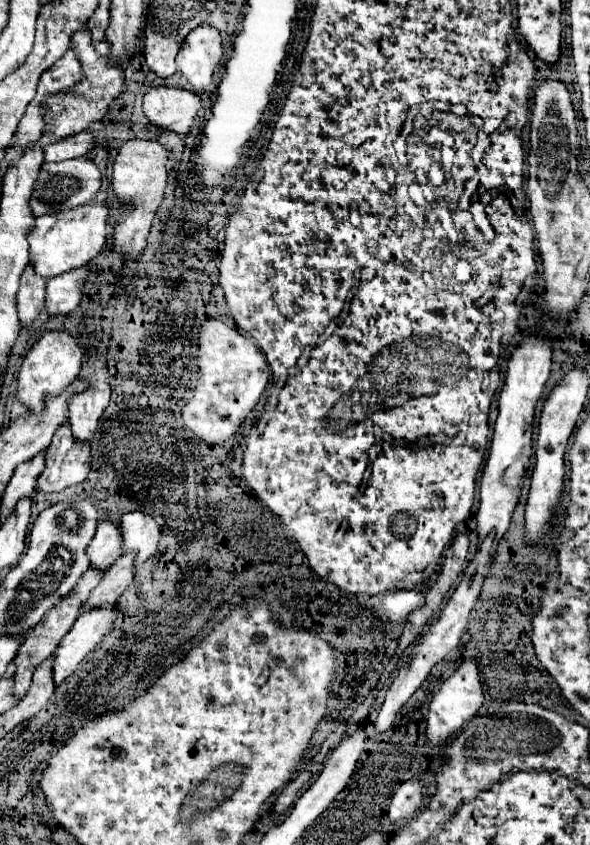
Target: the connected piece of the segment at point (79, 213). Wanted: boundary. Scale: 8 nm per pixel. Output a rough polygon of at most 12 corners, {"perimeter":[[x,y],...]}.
{"perimeter":[[108,207],[36,217],[30,267],[44,279],[102,251]]}

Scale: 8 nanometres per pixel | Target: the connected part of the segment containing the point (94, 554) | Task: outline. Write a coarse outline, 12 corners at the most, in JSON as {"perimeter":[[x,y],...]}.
{"perimeter":[[102,521],[86,549],[106,571],[124,551],[118,521]]}

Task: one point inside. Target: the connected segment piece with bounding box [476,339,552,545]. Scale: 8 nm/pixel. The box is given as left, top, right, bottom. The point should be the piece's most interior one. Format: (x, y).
(529, 367)

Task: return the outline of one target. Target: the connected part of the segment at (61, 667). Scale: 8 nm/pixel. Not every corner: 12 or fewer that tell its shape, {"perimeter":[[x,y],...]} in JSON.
{"perimeter":[[116,611],[82,613],[54,651],[60,685],[112,627]]}

